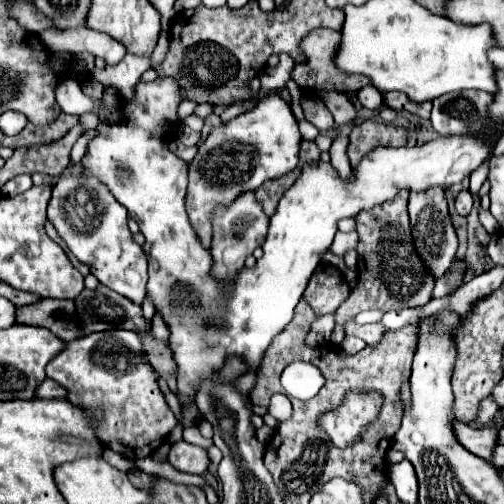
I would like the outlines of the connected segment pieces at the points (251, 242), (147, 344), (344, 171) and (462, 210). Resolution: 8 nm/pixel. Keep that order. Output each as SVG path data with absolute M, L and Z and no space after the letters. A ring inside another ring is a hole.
M247 192L247 196L239 196L239 200L231 204L231 208L219 212L219 216L215 216L213 242L211 242L211 256L215 262L213 276L221 278L221 282L227 282L227 278L235 276L235 270L243 268L245 256L265 242L267 228L269 228L269 218L263 214L259 204L255 204L253 192Z
M139 334L141 342L143 342L143 352L149 360L149 364L159 372L161 378L165 376L173 376L175 374L175 364L173 364L173 356L171 350L167 348L165 342L157 342L145 334Z
M337 136L331 144L329 154L331 154L331 166L339 172L339 176L343 180L349 180L353 170L349 166L349 158L347 158L347 136Z
M461 190L459 196L455 198L455 210L459 212L459 216L469 216L471 208L473 208L473 198L469 190Z

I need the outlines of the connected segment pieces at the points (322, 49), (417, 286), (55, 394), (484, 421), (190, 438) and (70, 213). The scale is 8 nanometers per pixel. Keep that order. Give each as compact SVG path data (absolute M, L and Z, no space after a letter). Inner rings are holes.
M315 28L311 30L299 44L299 52L305 56L305 62L295 62L295 68L291 72L291 80L299 84L301 90L305 92L321 92L325 90L335 90L335 92L357 92L359 88L371 84L365 76L351 76L347 72L339 72L333 66L333 56L335 56L335 46L339 44L339 32L327 30L327 28Z
M403 188L393 200L377 204L371 210L361 210L357 214L357 286L351 290L349 298L337 308L337 324L345 324L365 310L403 310L425 306L431 300L435 278L413 246L407 198L409 192L407 188Z
M45 380L37 388L37 396L39 398L49 398L49 400L53 400L53 398L67 398L67 390L55 380Z
M489 396L489 398L485 398L483 402L481 402L481 406L479 406L479 414L477 414L477 418L473 420L475 424L479 424L479 426L487 426L487 424L491 424L493 422L493 418L495 418L495 414L497 414L497 404L493 402L493 398Z
M196 425L183 430L183 439L186 442L199 445L205 449L214 444L212 439L206 439L199 433L199 429Z
M81 166L69 168L53 186L53 196L47 210L49 222L55 226L57 234L67 242L67 248L77 256L79 262L87 264L91 274L107 288L141 304L145 298L147 282L147 258L139 244L131 238L127 228L127 210L121 206L113 194L95 178L85 176ZM95 206L93 228L91 228L91 208Z

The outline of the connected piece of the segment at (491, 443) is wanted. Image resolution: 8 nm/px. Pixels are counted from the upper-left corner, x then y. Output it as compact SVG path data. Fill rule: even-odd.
M459 420L453 422L453 432L457 442L469 450L471 454L487 460L491 456L491 450L495 448L497 430L495 428L473 428L469 424L463 424Z

